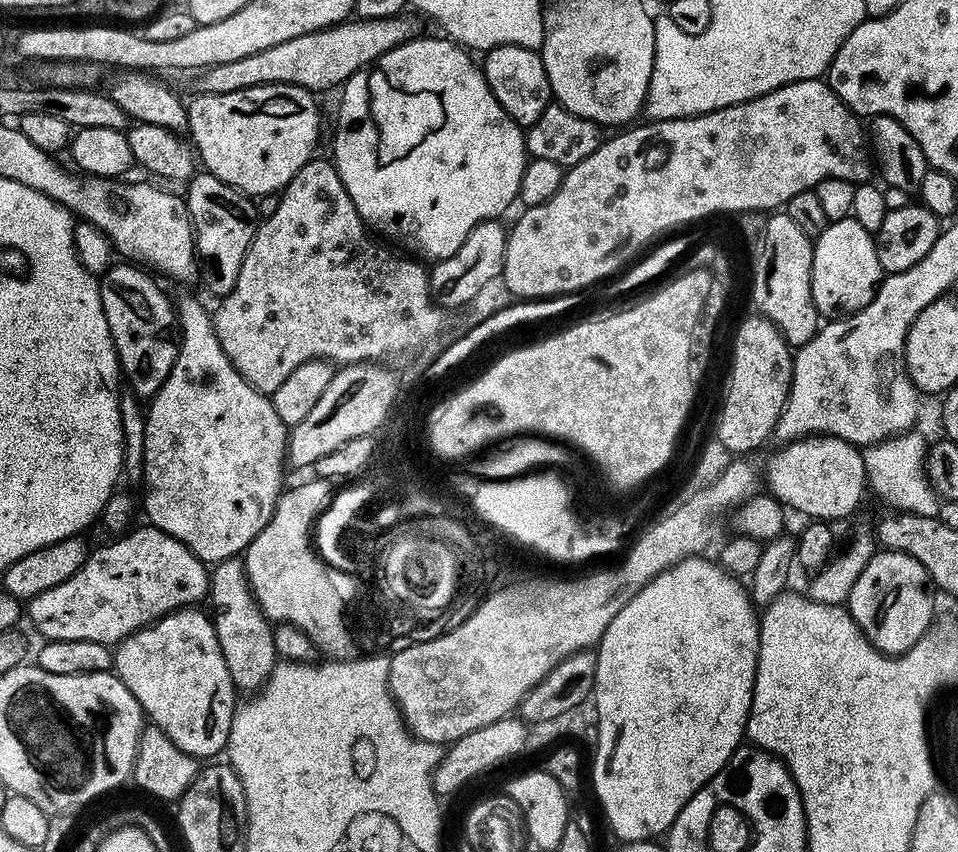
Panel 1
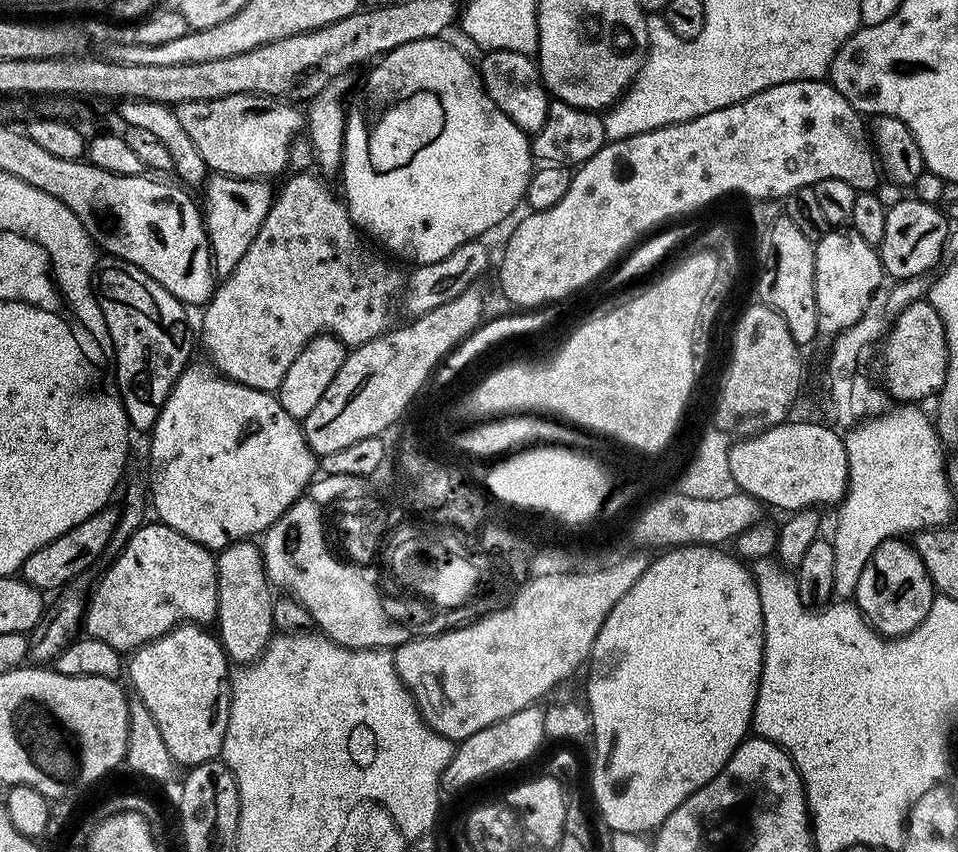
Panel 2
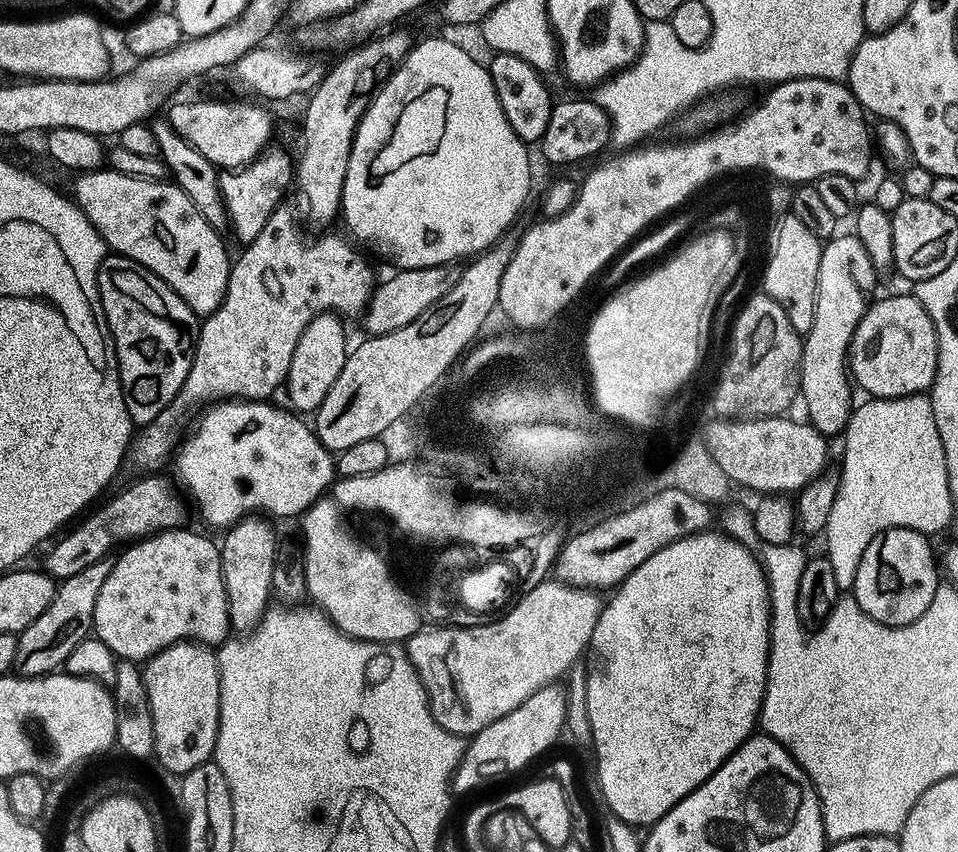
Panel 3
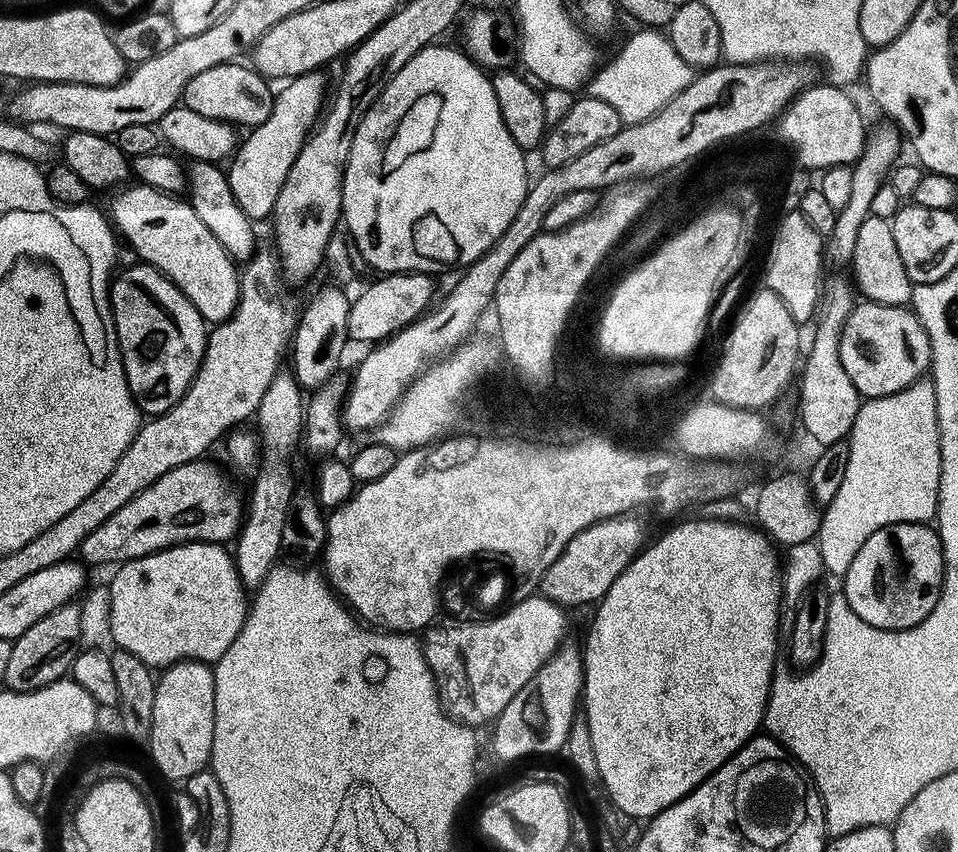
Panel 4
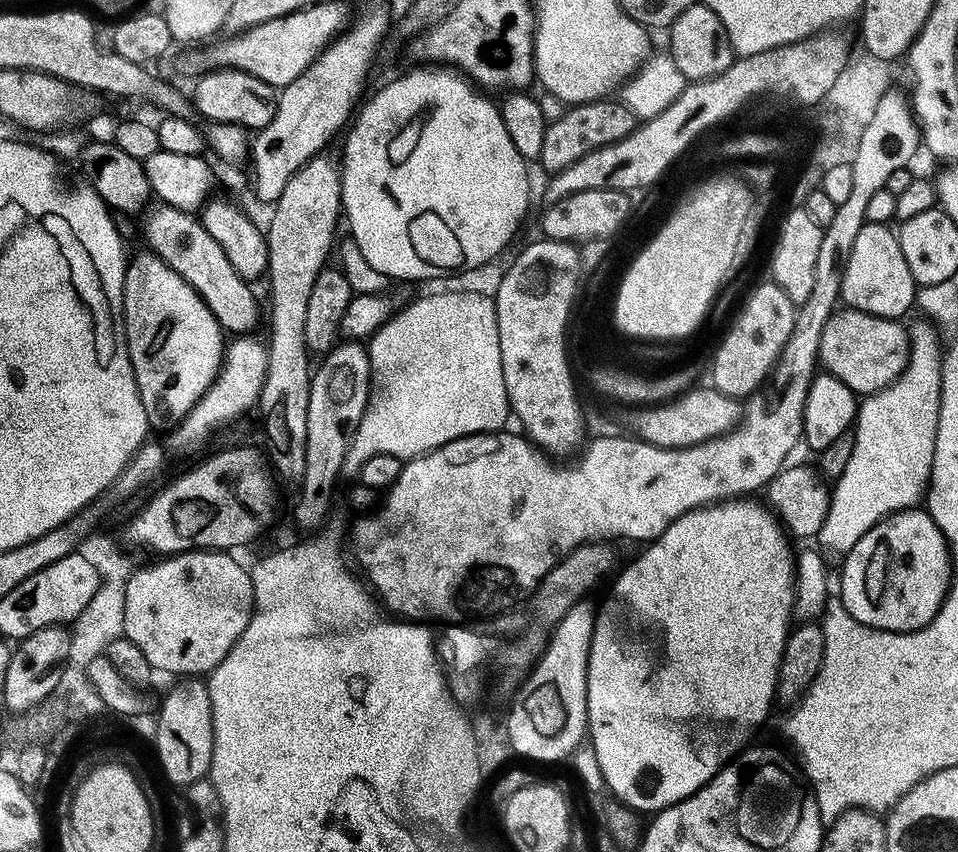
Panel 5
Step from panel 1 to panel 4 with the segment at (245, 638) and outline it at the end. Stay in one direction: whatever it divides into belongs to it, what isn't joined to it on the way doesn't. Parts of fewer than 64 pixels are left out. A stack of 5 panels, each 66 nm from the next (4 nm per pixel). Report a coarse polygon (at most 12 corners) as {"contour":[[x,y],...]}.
{"contour":[[281,370],[256,408],[258,467],[234,541],[245,589],[276,567],[306,400]]}

